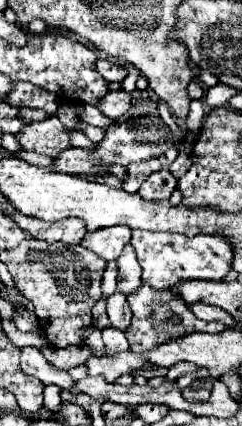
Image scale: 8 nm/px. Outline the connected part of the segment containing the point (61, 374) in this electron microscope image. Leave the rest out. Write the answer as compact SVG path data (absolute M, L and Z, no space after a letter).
M27 346L21 349L20 366L22 371L31 376L37 376L45 384L57 384L59 388L73 390L73 392L85 392L87 380L73 380L67 370L59 370L53 364L45 360L41 350Z

